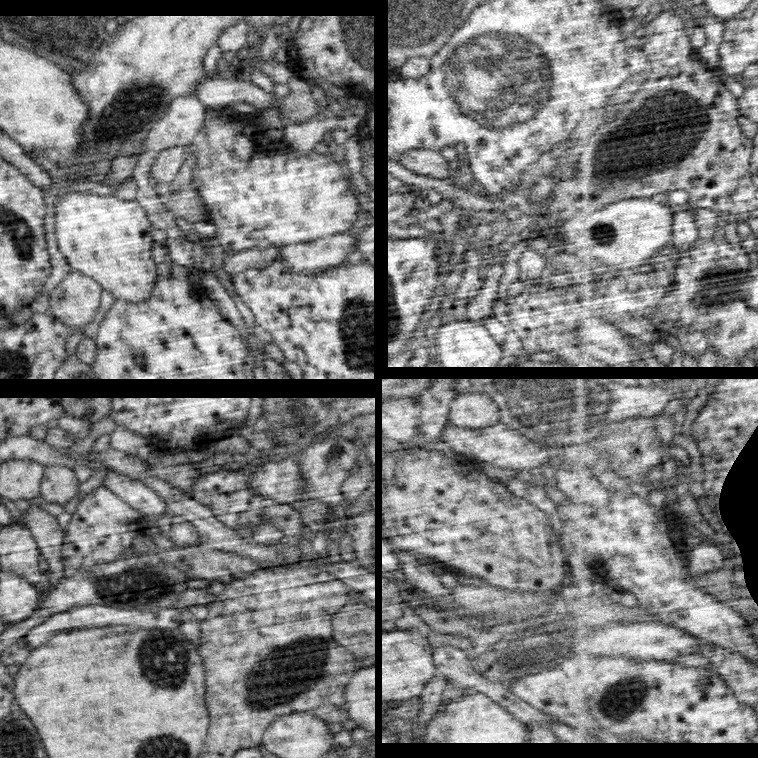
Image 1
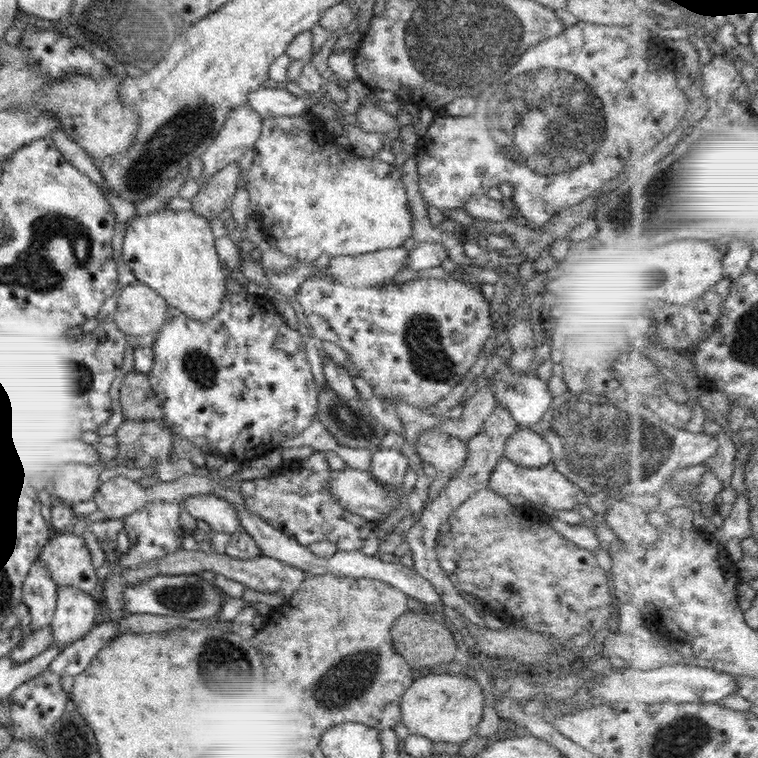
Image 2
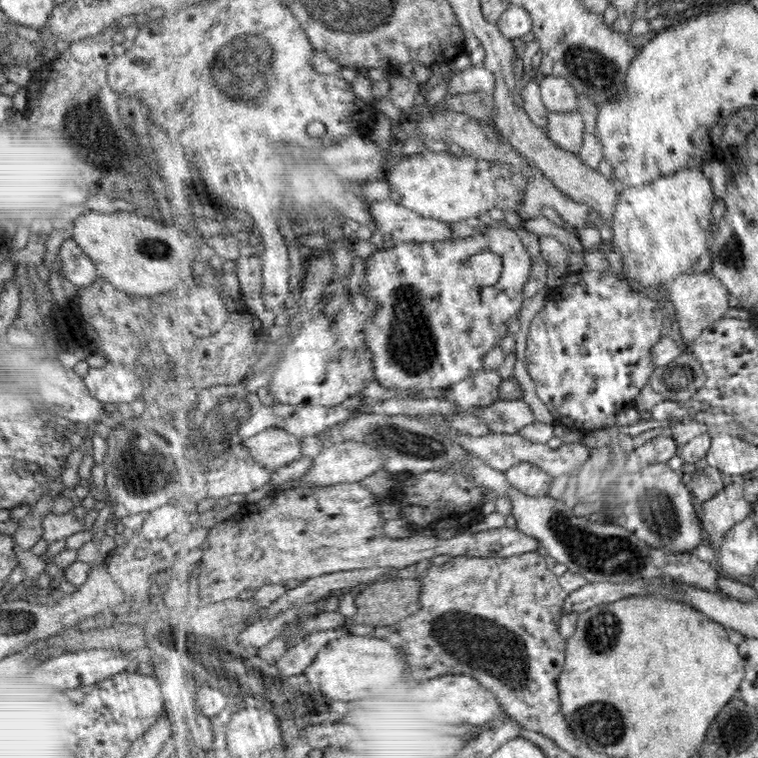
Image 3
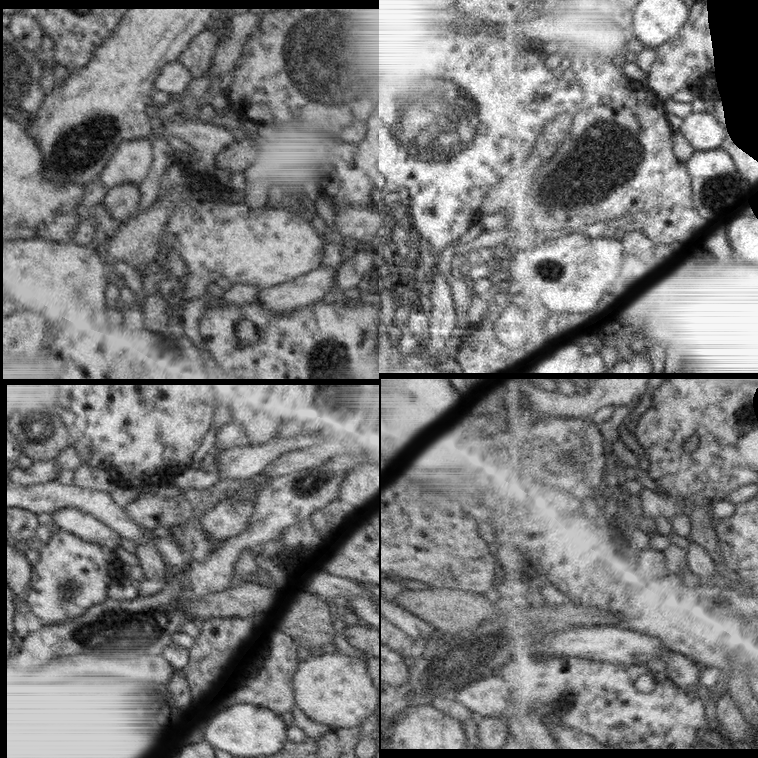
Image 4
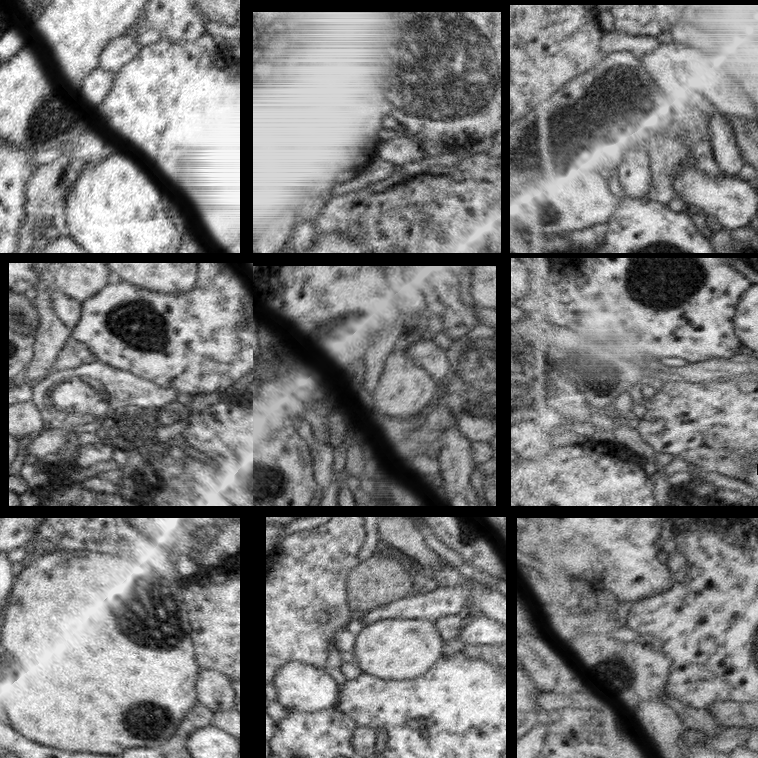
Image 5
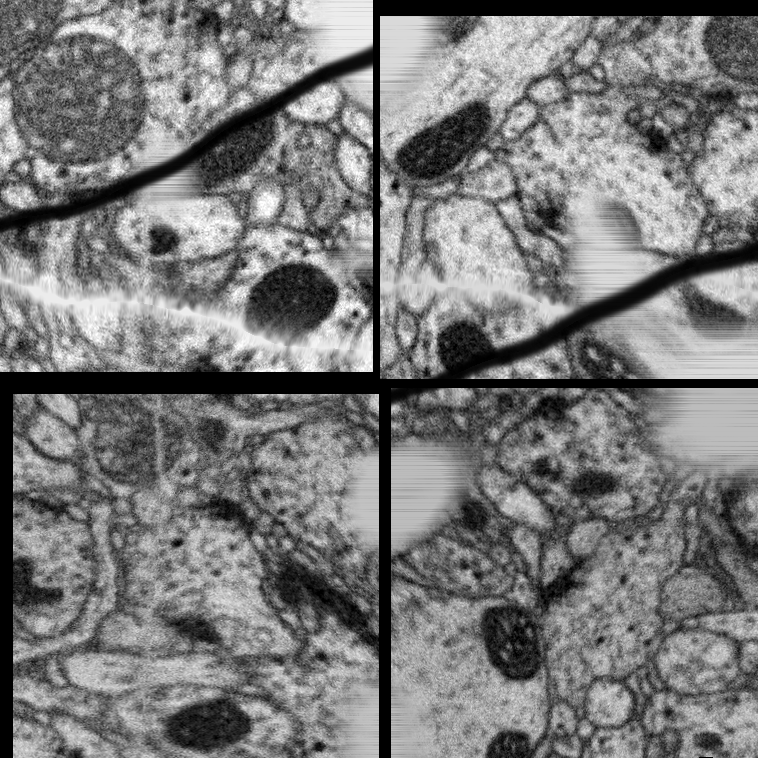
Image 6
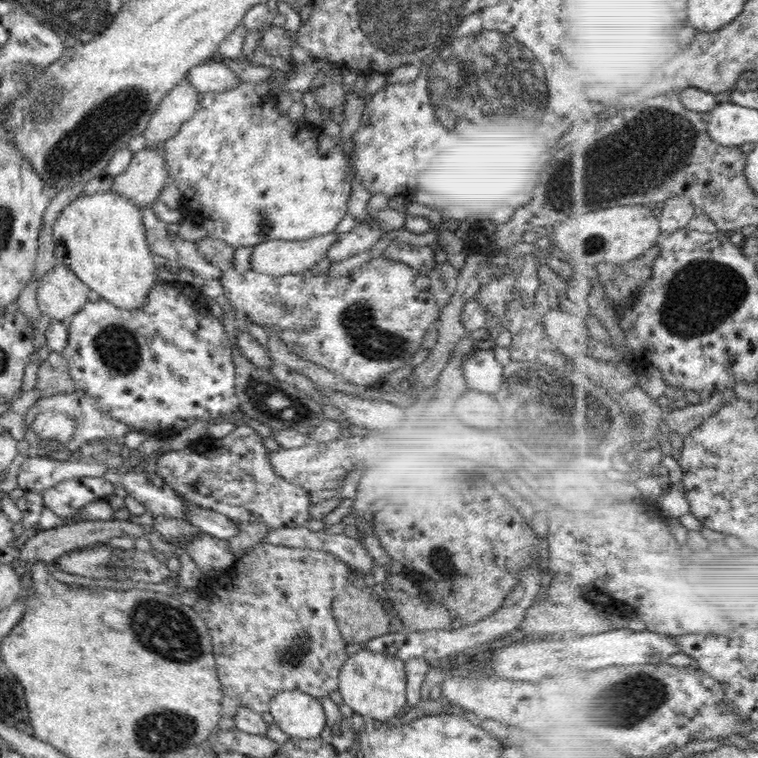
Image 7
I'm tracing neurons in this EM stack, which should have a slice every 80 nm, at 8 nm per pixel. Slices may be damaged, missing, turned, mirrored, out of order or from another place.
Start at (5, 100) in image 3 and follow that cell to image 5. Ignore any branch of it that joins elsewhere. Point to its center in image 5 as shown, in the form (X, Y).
(678, 70)

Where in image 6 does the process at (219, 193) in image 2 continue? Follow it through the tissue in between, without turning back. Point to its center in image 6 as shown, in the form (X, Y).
(493, 182)

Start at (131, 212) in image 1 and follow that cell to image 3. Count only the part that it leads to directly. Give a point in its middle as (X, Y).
(654, 235)

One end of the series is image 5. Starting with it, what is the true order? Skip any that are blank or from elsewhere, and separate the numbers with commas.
5, 6, 7, 2, 1, 4, 3

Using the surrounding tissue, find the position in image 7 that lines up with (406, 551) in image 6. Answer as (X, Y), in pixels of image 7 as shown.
(53, 555)

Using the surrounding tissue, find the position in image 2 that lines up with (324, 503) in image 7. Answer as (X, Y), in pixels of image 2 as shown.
(386, 531)

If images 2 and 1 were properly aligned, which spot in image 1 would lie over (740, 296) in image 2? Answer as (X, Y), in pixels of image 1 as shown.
(689, 253)

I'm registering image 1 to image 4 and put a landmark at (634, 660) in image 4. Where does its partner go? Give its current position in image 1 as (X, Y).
(693, 661)

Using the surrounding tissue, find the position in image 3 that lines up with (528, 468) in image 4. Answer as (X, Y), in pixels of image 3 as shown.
(172, 481)

